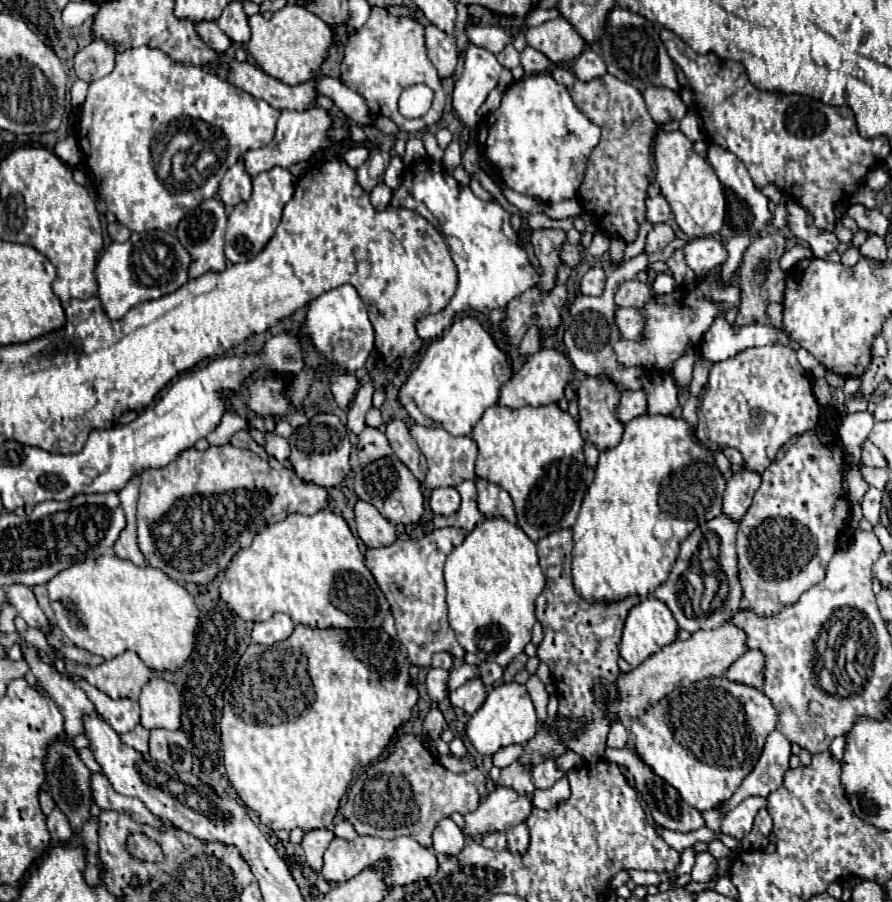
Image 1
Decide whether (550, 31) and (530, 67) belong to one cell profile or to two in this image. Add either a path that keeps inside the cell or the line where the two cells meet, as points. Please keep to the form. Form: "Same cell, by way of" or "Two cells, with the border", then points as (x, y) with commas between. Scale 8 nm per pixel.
Two cells, with the border (528, 46), (544, 53), (554, 65)

